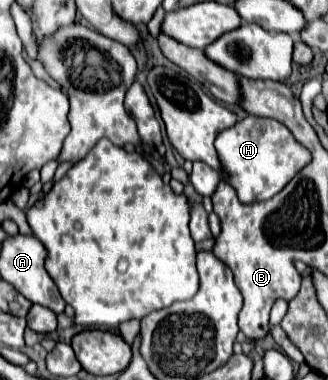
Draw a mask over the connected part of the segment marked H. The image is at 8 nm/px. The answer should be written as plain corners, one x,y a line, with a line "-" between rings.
248,115
234,127
224,129
216,137
216,151
224,169
222,181
234,187
244,205
272,199
312,159
308,149
304,149
280,121
256,115

